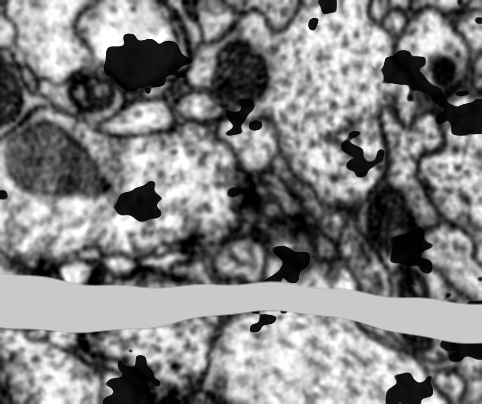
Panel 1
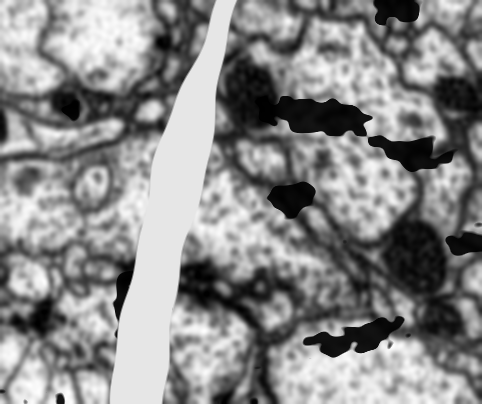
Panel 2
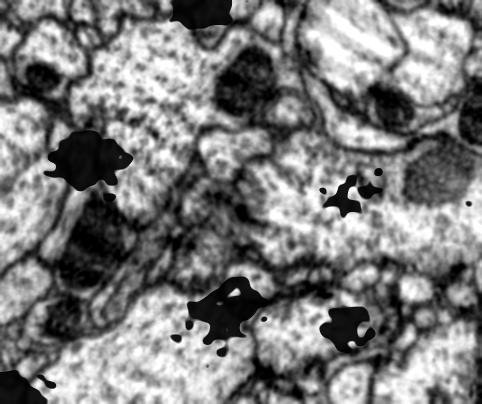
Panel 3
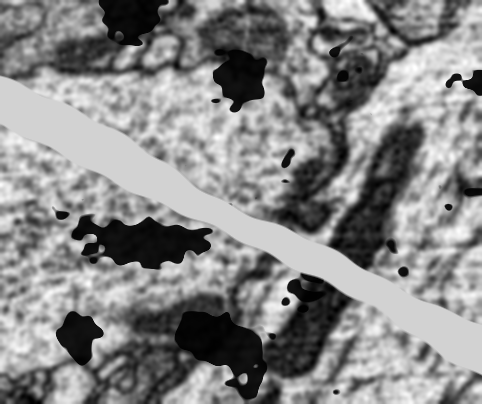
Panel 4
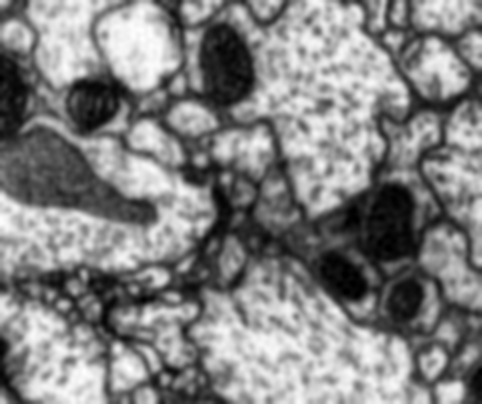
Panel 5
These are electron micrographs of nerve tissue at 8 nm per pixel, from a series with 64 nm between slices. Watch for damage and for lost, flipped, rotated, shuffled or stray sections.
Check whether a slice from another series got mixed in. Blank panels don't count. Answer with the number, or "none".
4

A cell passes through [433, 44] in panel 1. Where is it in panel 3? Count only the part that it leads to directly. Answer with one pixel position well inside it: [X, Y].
[51, 56]

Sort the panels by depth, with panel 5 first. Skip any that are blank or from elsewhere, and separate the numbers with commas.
5, 1, 3, 2

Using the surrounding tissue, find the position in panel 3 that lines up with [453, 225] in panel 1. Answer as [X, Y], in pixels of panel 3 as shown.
[25, 254]

